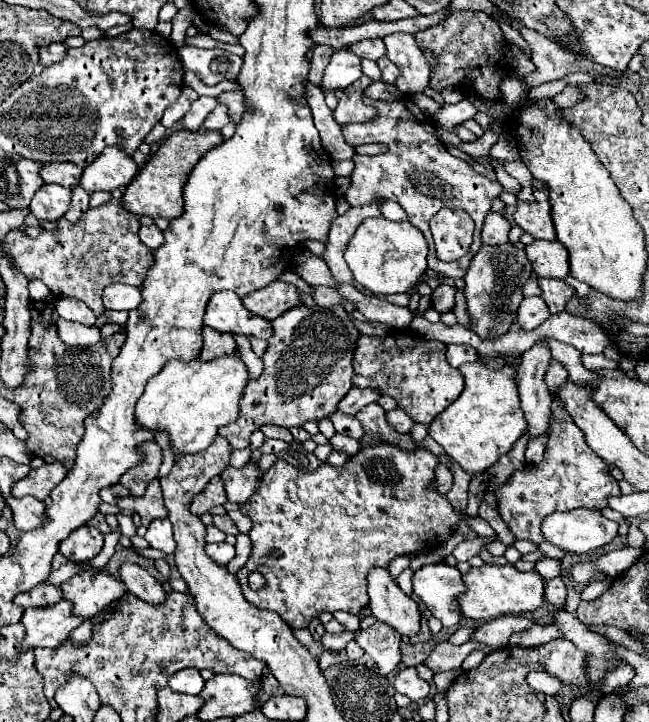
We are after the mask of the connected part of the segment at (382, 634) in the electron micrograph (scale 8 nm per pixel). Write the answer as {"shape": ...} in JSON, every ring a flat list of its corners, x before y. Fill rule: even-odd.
{"shape":[[374,622,370,628,358,630,354,640,372,656,384,674,390,674,400,662,400,634,384,622]]}

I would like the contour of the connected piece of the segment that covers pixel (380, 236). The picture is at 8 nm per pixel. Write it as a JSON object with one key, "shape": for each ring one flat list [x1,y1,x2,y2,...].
{"shape":[[382,216,366,218,358,226,344,254,354,280,374,294,408,292,412,284,426,272,426,256,428,244,418,228,414,228,408,220,392,222]]}

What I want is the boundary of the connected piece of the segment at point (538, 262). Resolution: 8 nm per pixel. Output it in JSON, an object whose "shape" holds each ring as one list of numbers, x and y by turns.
{"shape":[[534,240,530,246,526,246,526,256,538,276,564,278,570,274,568,250,558,240]]}

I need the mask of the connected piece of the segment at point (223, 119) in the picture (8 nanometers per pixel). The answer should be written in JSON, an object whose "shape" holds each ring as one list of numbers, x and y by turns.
{"shape":[[216,106,210,114,208,114,208,118,204,120,204,130,220,130,222,126,226,126,230,122,230,118,228,118,228,112,224,110,224,106]]}

